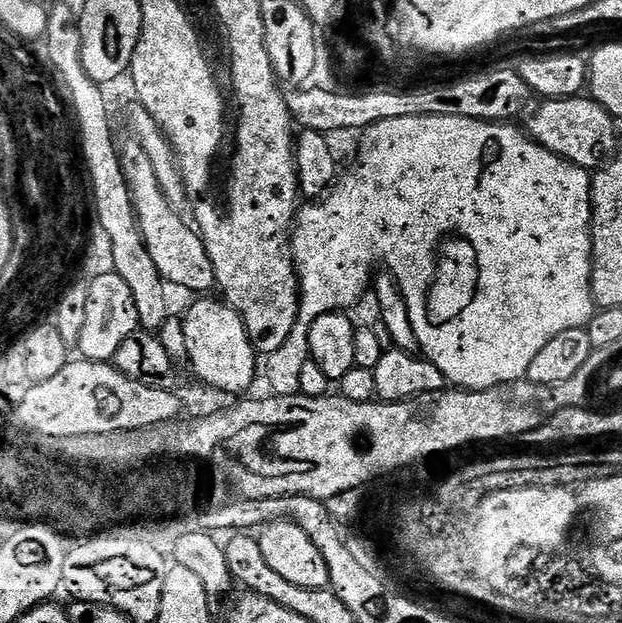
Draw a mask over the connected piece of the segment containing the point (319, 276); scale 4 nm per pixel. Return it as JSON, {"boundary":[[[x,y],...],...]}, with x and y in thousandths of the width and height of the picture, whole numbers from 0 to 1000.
{"boundary":[[[690,185],[688,188],[658,188],[658,189],[632,189],[619,191],[595,201],[582,215],[582,225],[577,230],[574,244],[574,257],[571,266],[559,274],[558,279],[547,283],[539,295],[532,299],[524,316],[518,318],[511,326],[494,326],[482,334],[468,369],[468,414],[474,417],[474,435],[481,441],[481,504],[477,506],[477,518],[471,525],[471,531],[465,538],[465,544],[458,544],[458,551],[439,568],[428,575],[429,579],[429,612],[436,616],[434,629],[444,637],[473,637],[481,631],[481,616],[484,615],[484,589],[490,589],[490,583],[497,578],[497,531],[503,525],[503,518],[510,518],[510,512],[516,512],[516,506],[535,502],[540,499],[564,499],[564,494],[576,486],[584,477],[584,469],[592,469],[593,459],[600,451],[600,440],[611,430],[609,419],[617,419],[621,437],[627,438],[637,451],[641,453],[641,465],[648,469],[651,486],[658,493],[658,518],[664,518],[664,531],[670,538],[670,551],[674,552],[678,571],[696,583],[696,589],[703,589],[703,596],[709,596],[714,613],[720,620],[735,624],[762,624],[772,631],[781,624],[791,624],[801,618],[812,615],[825,615],[826,612],[842,610],[850,596],[850,583],[857,583],[859,573],[871,563],[876,555],[884,551],[895,538],[902,538],[902,531],[921,531],[934,528],[950,517],[950,509],[960,499],[957,482],[953,480],[953,467],[950,465],[950,287],[952,279],[923,265],[918,258],[910,258],[905,252],[889,249],[889,242],[883,242],[876,236],[870,236],[847,218],[839,205],[833,207],[828,197],[804,197],[799,194],[768,194],[760,189],[736,189],[732,185]]]}

